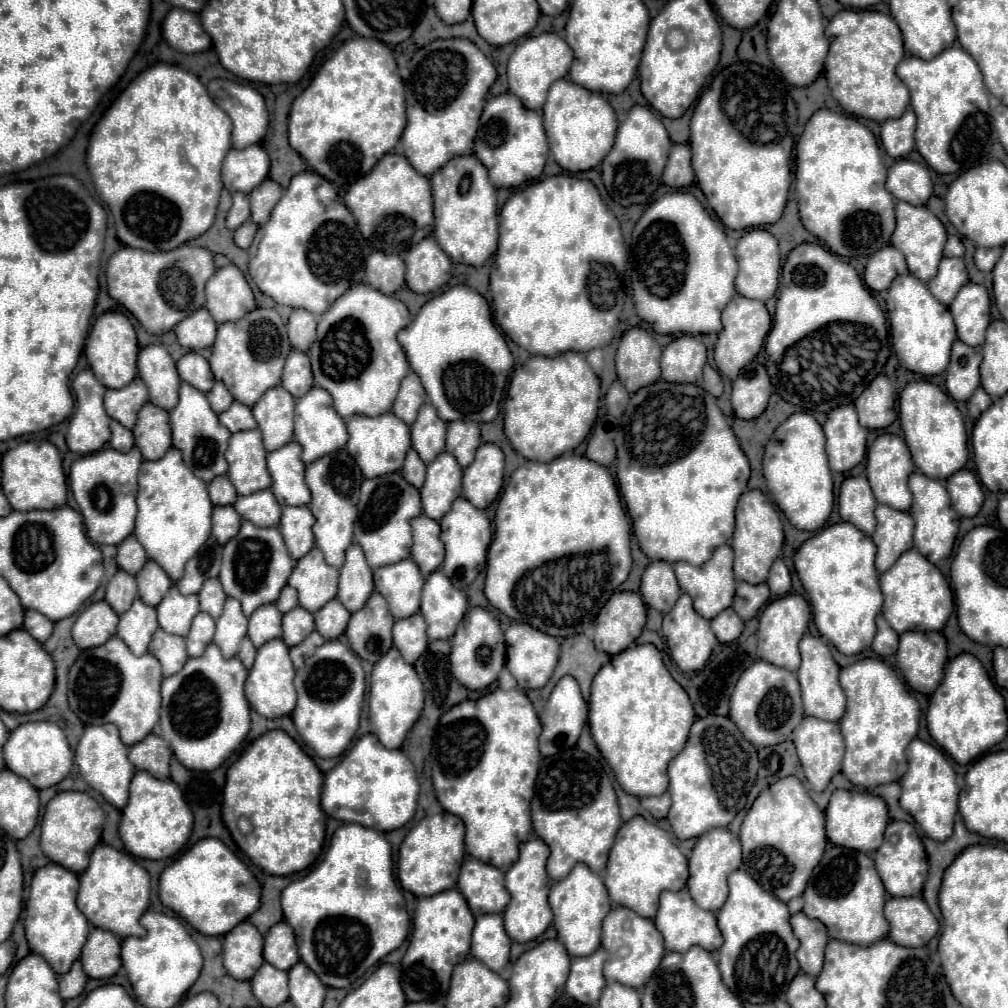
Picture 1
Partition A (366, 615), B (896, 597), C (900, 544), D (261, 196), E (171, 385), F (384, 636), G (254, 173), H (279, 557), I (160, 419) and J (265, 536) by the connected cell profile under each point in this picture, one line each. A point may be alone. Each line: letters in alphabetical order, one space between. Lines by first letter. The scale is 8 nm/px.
A F
B
C
D
E
G
H J
I

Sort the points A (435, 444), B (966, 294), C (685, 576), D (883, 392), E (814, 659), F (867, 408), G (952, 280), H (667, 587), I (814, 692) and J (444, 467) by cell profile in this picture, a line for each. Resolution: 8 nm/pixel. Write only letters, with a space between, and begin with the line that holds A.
A
B
C
D F
E I
G
H
J

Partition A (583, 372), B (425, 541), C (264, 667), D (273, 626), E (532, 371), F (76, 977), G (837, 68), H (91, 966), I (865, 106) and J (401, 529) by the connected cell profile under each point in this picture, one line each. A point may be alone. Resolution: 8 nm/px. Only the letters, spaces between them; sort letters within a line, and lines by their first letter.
A E
B
C
D
F
G I
H
J

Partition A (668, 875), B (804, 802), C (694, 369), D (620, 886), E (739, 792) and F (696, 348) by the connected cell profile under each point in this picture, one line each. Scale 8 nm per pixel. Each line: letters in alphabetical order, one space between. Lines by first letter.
A D
B
C F
E

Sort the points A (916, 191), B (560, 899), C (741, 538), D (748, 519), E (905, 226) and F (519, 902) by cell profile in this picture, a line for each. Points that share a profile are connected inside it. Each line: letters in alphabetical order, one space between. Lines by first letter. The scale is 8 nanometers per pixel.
A
B
C D
E
F

